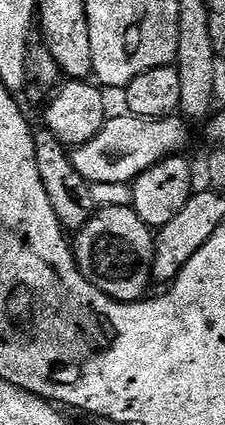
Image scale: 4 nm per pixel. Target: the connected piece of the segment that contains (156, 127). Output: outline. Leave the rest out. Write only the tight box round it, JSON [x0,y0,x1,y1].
[70,117,188,184]

